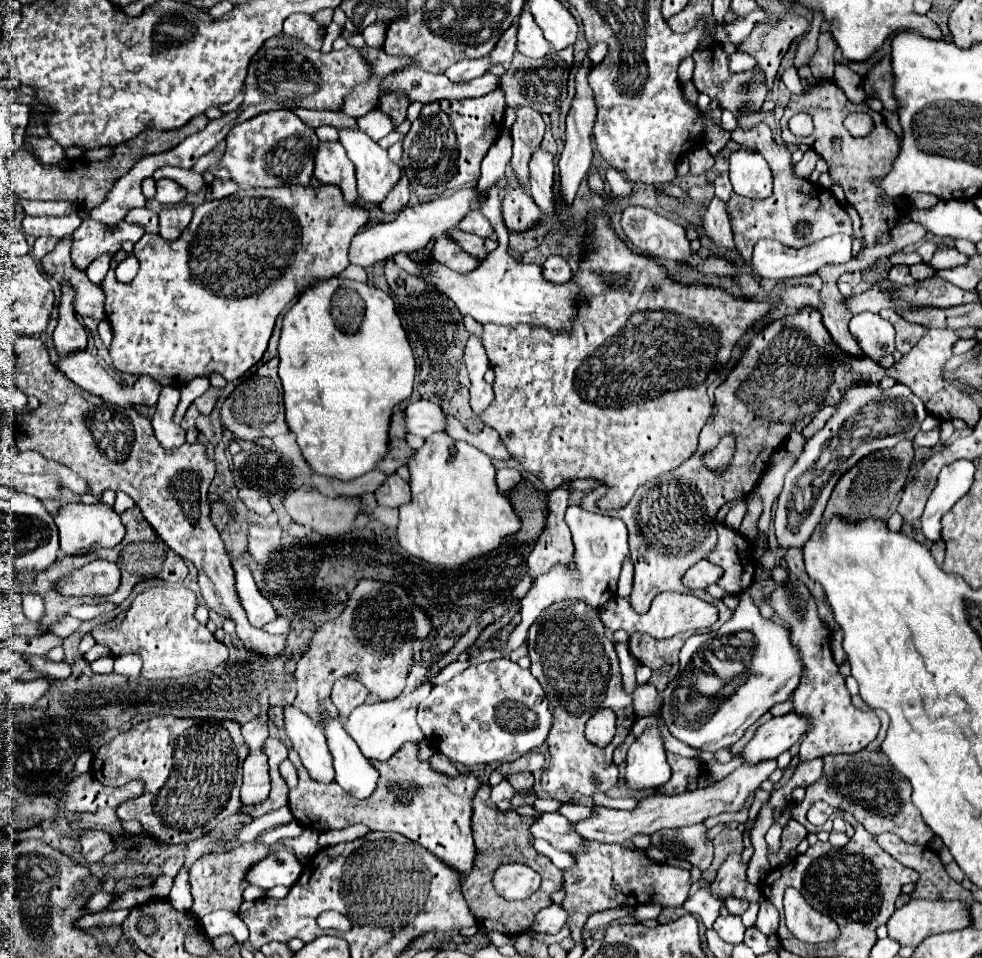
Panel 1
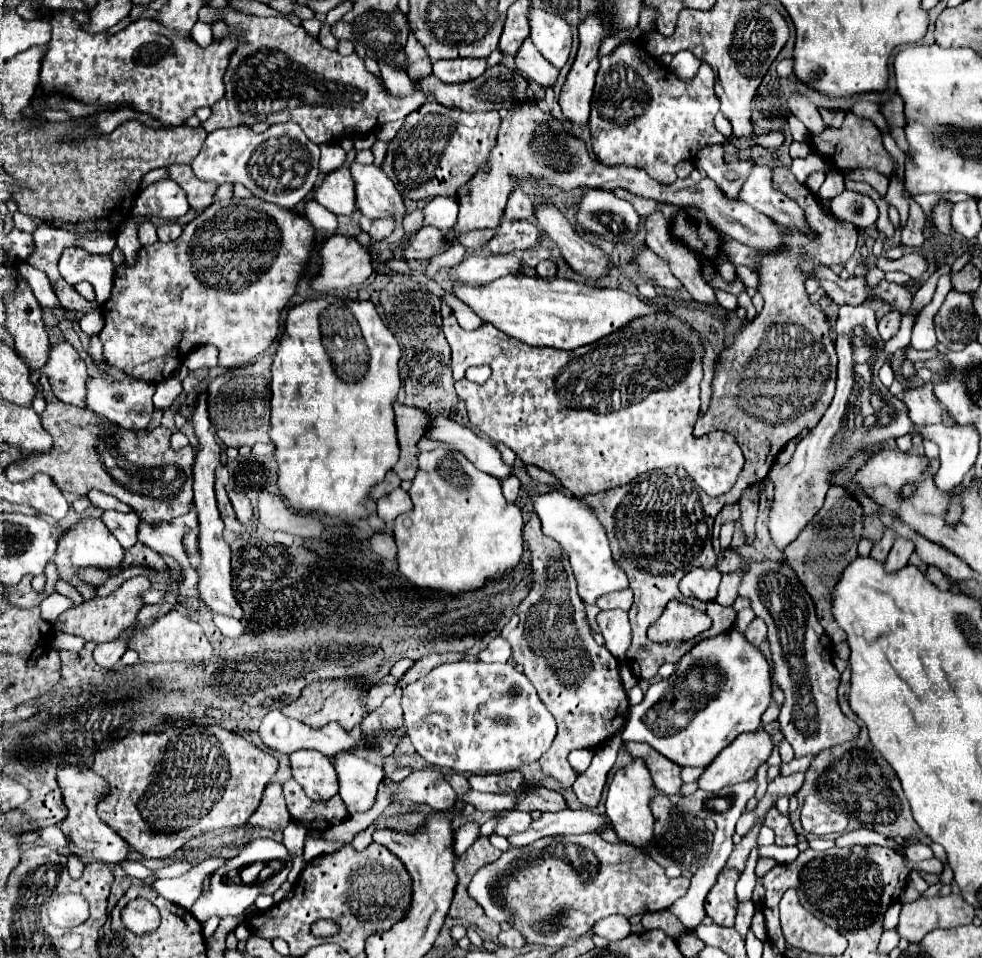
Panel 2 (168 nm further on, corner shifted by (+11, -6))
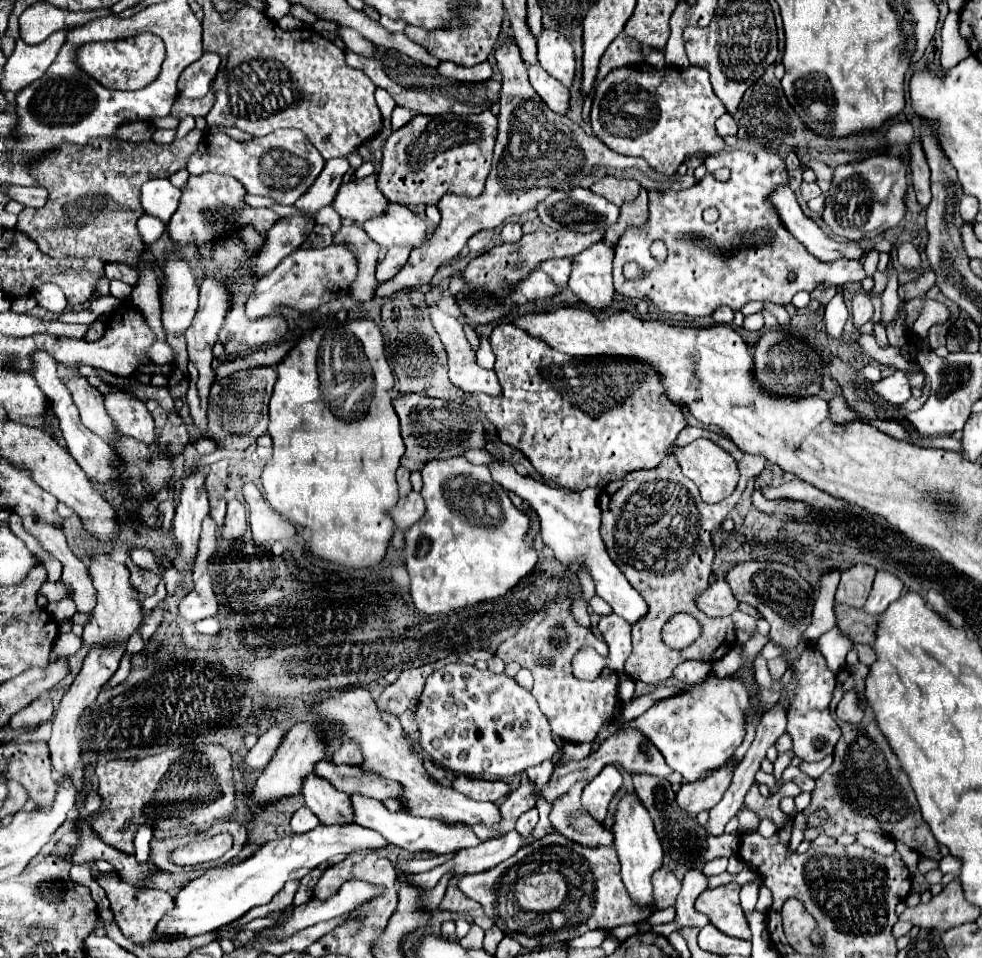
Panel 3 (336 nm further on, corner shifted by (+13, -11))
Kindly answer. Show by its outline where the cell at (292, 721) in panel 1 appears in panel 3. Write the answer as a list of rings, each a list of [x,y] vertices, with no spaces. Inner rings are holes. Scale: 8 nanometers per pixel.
[[[309,773],[303,779],[301,789],[307,807],[319,817],[323,825],[335,825],[335,823],[351,823],[351,803],[349,795],[343,791],[337,791],[327,779]]]

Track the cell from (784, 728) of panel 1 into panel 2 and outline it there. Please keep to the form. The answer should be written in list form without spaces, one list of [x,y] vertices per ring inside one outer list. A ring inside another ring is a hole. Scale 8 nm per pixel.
[[[757,730],[753,734],[741,734],[705,768],[697,784],[705,792],[719,792],[721,788],[745,782],[755,776],[763,762],[767,762],[771,750],[773,740],[767,732]]]

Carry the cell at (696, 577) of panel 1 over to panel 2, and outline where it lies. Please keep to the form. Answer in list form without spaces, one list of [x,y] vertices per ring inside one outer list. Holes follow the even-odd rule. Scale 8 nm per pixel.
[[[691,568],[681,584],[679,590],[683,596],[691,596],[697,598],[701,602],[713,602],[717,596],[717,588],[721,582],[721,572],[717,568]]]

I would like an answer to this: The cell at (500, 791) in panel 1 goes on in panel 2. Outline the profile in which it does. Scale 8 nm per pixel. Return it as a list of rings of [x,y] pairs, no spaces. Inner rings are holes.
[[[473,822],[473,824],[461,826],[461,830],[455,834],[455,856],[457,856],[457,860],[477,840],[477,836],[479,836],[479,824]]]

